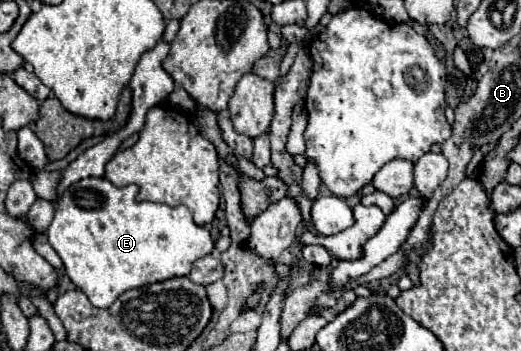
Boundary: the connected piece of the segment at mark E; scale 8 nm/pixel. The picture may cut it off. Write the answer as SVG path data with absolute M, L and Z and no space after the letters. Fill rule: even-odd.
M82 178L58 198L54 220L46 230L52 248L64 262L66 274L96 308L112 306L112 302L130 288L148 286L176 276L188 276L192 264L214 250L210 232L194 224L192 212L186 206L170 208L154 202L136 202L136 194L136 184L118 188L106 178Z

